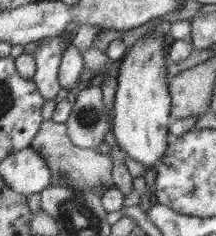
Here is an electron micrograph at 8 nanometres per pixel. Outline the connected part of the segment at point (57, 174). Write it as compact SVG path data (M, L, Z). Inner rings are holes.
M51 119L41 121L39 130L31 139L30 147L39 153L51 171L51 185L69 187L87 187L97 189L100 184L107 189L112 185L111 159L107 154L101 154L97 149L75 146L67 136L64 123L53 122Z

